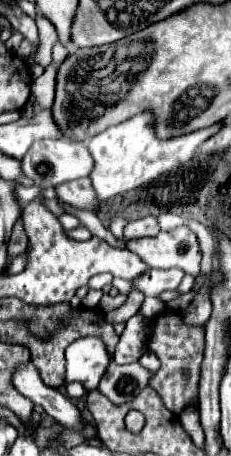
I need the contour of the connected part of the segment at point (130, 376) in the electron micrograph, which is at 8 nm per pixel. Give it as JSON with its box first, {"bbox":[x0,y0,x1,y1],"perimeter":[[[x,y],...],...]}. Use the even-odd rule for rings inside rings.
{"bbox":[98,363,154,405],"perimeter":[[[110,363],[98,389],[116,405],[132,401],[144,387],[150,385],[154,373],[144,369],[140,363],[116,365]]]}

